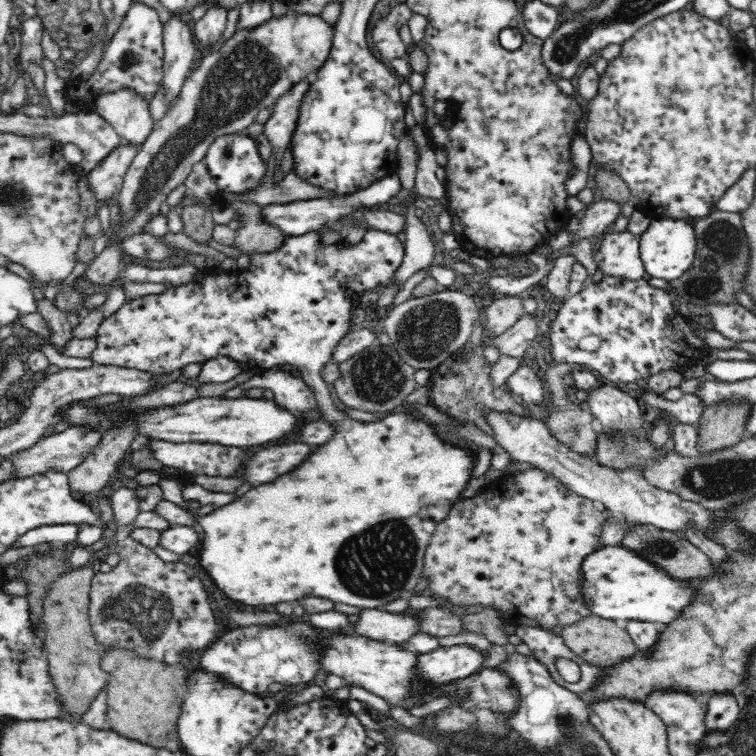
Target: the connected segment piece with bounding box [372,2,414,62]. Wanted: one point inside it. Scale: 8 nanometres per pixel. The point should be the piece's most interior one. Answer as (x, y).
(385, 35)

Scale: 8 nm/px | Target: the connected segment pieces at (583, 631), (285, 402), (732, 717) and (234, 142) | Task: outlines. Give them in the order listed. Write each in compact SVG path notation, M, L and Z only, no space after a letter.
M592 614L563 627L560 635L574 654L598 668L612 666L612 664L626 660L628 656L632 656L636 652L637 648L626 629L620 628L615 621L602 619L600 616Z
M266 369L235 387L247 391L249 388L270 388L277 406L292 414L304 414L317 408L315 394L306 386L302 378L294 378L289 372Z
M714 696L705 712L706 732L728 732L738 720L740 706L732 696Z
M243 133L220 136L208 148L205 159L210 176L222 192L242 194L242 192L254 190L260 184L260 180L264 178L266 166L260 161L256 143Z

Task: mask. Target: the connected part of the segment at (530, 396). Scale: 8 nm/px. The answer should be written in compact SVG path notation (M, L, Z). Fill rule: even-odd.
M520 365L505 382L505 388L525 406L538 404L544 396L542 382L536 377L532 367Z

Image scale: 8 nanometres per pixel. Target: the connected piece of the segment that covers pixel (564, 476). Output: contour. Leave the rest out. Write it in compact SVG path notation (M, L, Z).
M486 409L483 412L483 419L490 427L491 434L494 440L497 441L499 449L505 449L510 452L512 460L530 462L536 465L537 468L541 468L552 474L563 485L572 489L576 494L589 498L599 506L606 507L605 514L607 514L608 522L604 524L603 532L600 536L600 547L602 548L618 545L620 540L622 540L622 536L624 536L624 532L626 532L632 524L652 524L662 530L674 532L676 530L686 530L686 525L692 522L704 534L712 528L710 522L712 522L712 517L717 514L713 514L712 510L706 509L699 504L684 500L676 493L659 489L652 485L652 483L648 481L648 477L644 475L644 469L642 469L640 465L630 465L625 469L614 469L614 467L598 463L597 460L584 458L559 444L550 434L550 431L546 428L543 421L528 415L516 415L506 411Z

